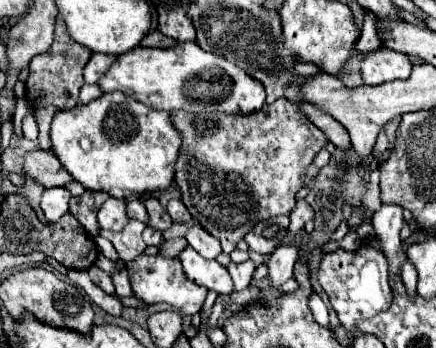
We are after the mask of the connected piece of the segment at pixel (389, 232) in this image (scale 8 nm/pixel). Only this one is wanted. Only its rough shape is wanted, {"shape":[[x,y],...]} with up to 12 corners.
{"shape":[[382,204],[372,226],[384,246],[390,274],[406,262],[402,206]]}

